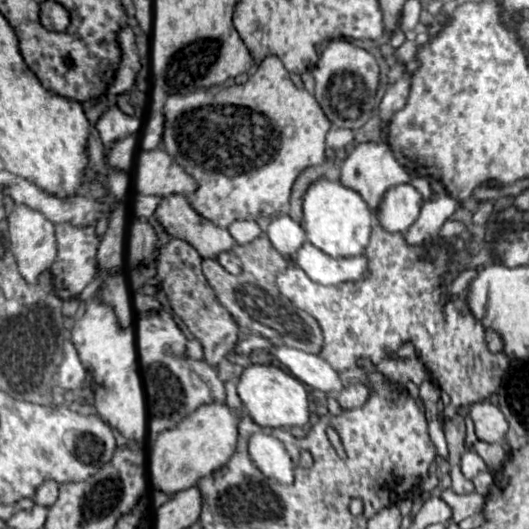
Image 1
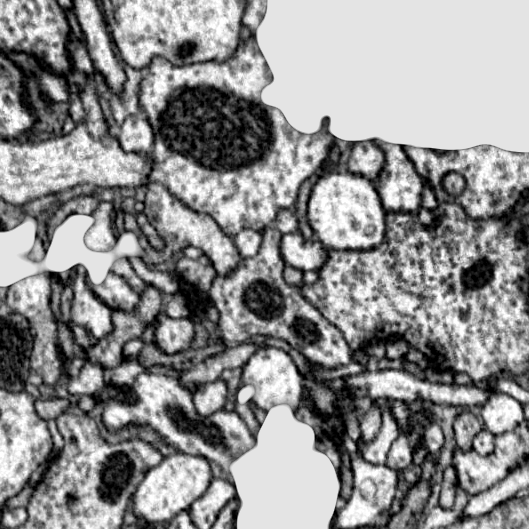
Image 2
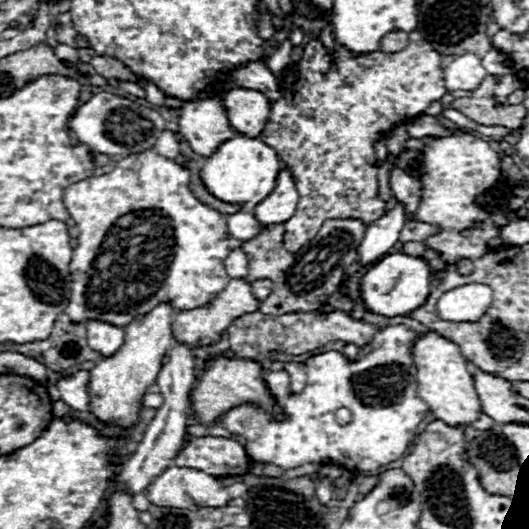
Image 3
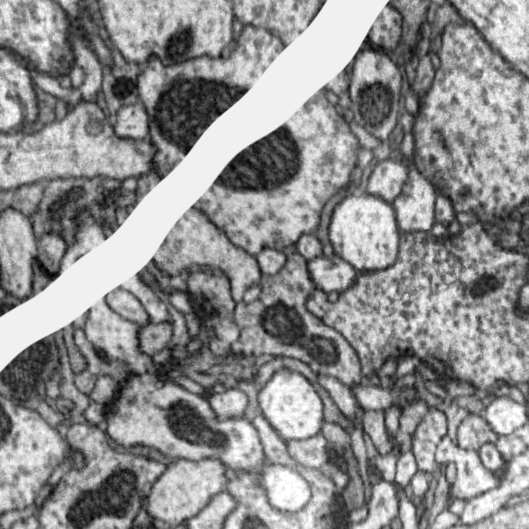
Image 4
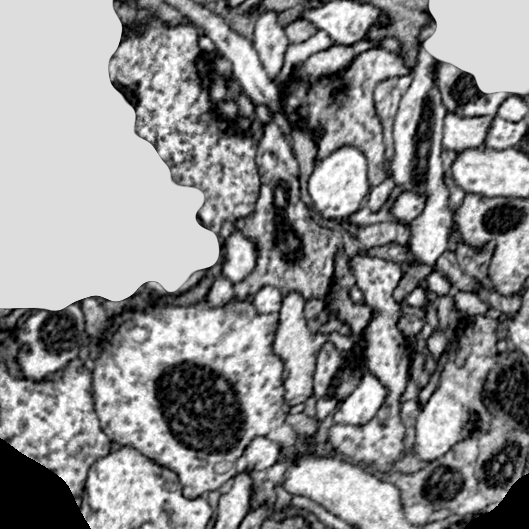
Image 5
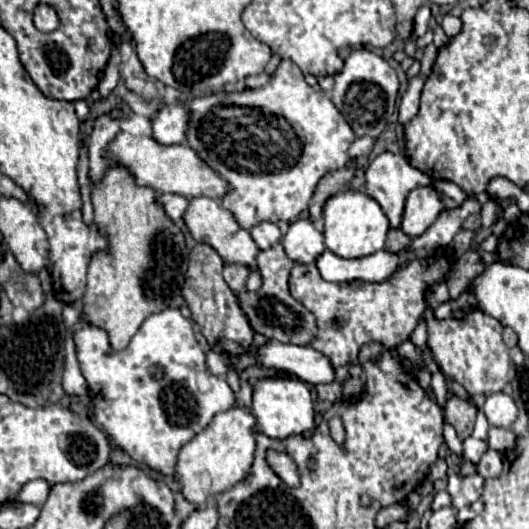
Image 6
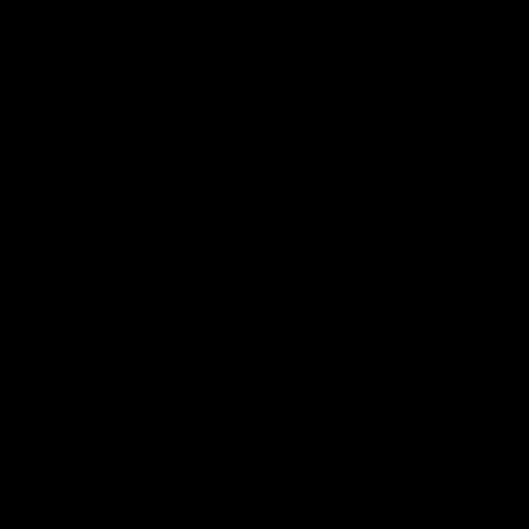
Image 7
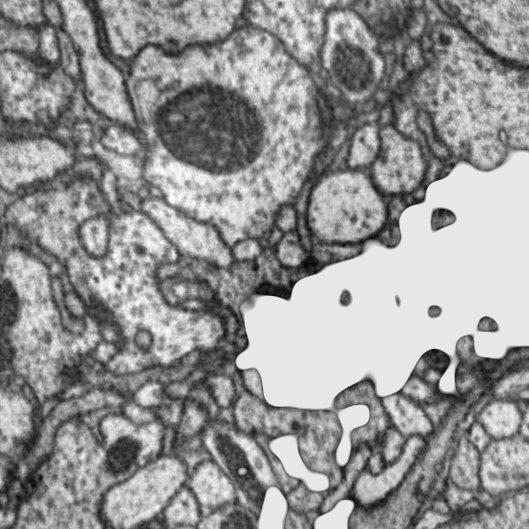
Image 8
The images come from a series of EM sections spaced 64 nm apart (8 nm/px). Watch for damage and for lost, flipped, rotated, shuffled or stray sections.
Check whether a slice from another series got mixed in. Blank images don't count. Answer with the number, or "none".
none

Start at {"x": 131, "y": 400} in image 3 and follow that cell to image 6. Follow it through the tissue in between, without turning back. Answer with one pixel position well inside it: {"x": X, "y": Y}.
{"x": 173, "y": 168}

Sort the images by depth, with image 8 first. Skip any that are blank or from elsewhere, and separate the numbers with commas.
8, 5, 2, 4, 3, 1, 6

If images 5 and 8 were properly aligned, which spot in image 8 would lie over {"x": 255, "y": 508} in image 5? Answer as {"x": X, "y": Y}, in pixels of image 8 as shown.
{"x": 85, "y": 92}

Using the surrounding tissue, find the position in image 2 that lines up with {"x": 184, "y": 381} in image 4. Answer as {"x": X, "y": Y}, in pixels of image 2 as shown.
{"x": 170, "y": 367}

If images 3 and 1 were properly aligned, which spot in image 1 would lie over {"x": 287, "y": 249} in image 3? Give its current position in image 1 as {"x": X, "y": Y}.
{"x": 274, "y": 279}

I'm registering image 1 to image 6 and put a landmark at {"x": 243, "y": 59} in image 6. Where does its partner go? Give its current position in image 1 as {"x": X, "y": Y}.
{"x": 236, "y": 63}

